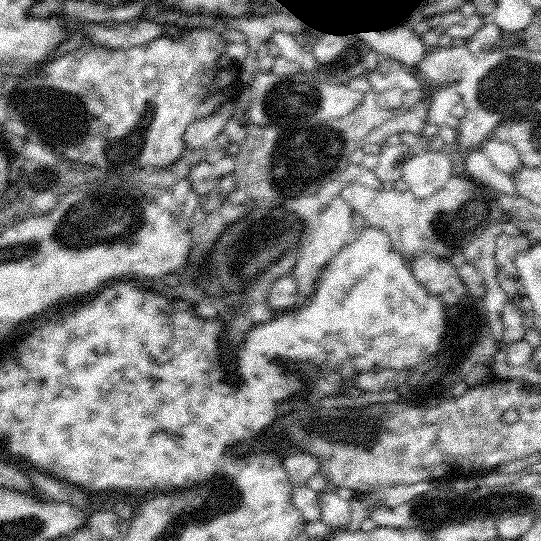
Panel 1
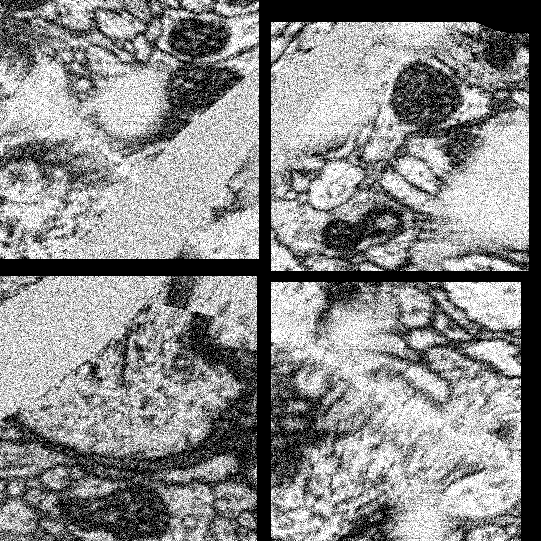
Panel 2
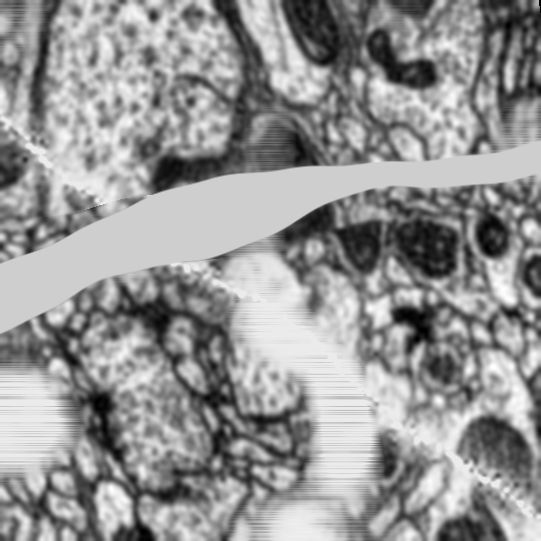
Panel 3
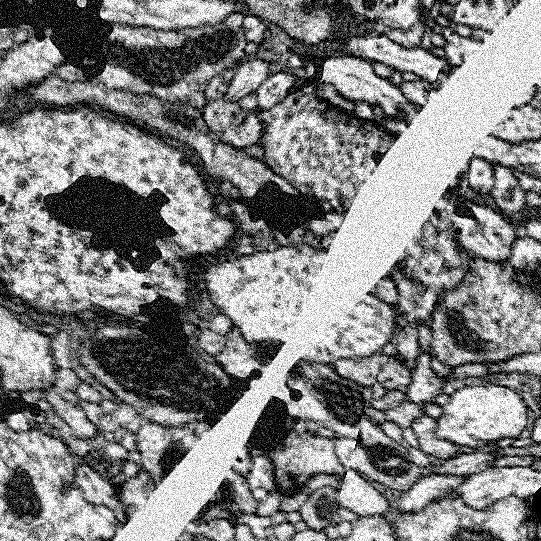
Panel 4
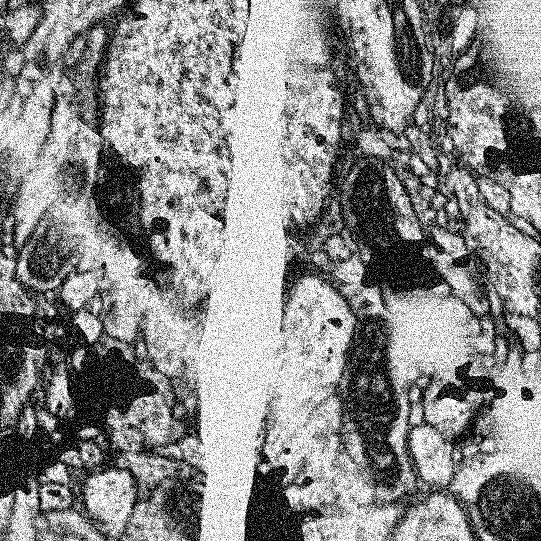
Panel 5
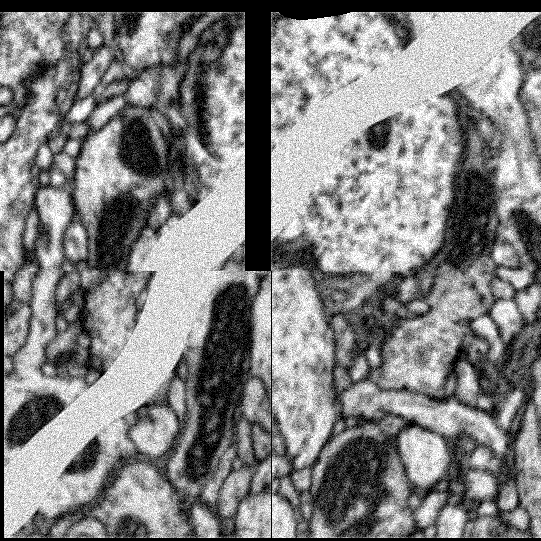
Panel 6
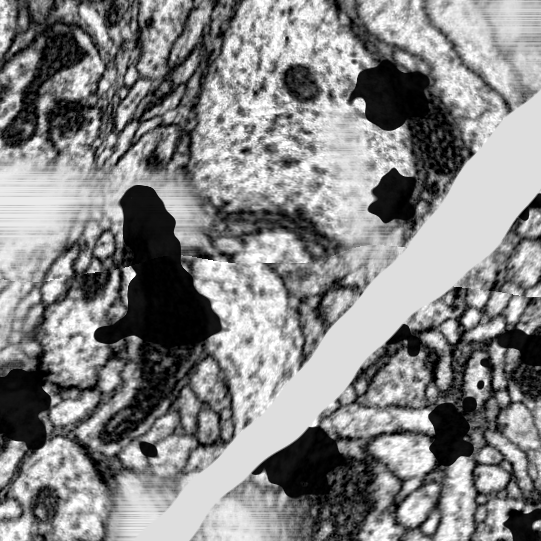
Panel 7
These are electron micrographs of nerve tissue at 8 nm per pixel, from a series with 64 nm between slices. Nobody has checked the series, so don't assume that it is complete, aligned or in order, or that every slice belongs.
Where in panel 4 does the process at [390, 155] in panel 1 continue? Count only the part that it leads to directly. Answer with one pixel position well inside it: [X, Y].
[318, 511]

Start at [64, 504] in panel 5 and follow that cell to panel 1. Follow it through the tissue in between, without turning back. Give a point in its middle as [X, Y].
[513, 526]

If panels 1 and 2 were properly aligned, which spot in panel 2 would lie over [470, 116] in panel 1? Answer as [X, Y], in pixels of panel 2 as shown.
[384, 116]

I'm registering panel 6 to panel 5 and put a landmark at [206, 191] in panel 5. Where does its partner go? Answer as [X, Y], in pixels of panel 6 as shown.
[344, 236]

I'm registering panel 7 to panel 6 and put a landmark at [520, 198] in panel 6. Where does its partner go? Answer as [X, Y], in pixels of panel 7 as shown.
[476, 118]

